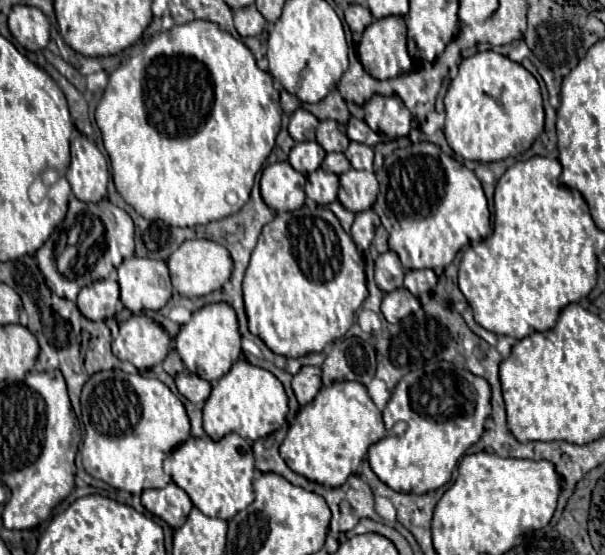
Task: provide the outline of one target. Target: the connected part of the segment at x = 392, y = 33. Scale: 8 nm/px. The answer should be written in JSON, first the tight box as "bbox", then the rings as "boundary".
{"bbox":[357,17,412,79],"boundary":[[[385,17],[373,21],[371,27],[367,27],[367,31],[361,37],[357,55],[365,71],[375,79],[391,79],[409,71],[412,59],[407,49],[405,21],[401,17]]]}

